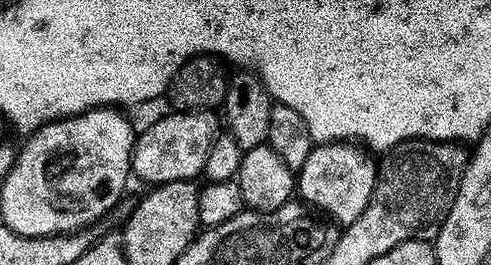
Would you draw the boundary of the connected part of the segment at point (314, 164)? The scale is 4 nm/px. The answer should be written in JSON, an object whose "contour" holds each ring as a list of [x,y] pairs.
{"contour":[[[351,141],[312,146],[309,157],[305,157],[305,165],[301,165],[297,173],[298,198],[316,212],[330,217],[336,224],[346,225],[357,221],[357,217],[365,213],[375,188],[377,163],[370,157],[362,146]]]}

